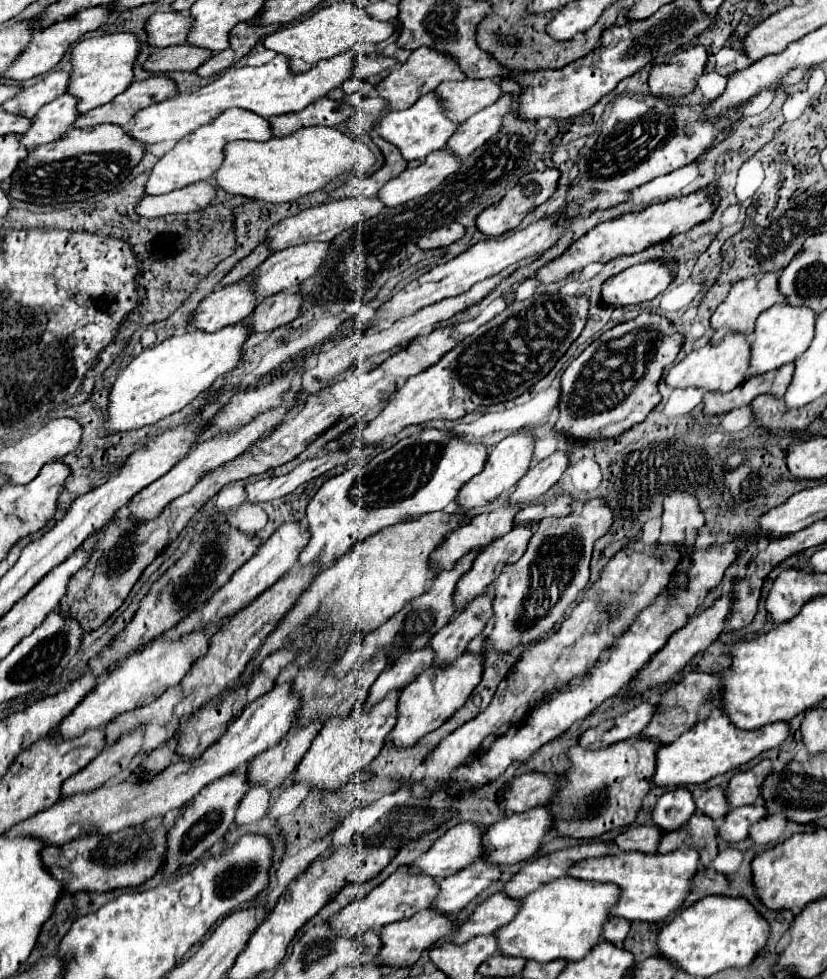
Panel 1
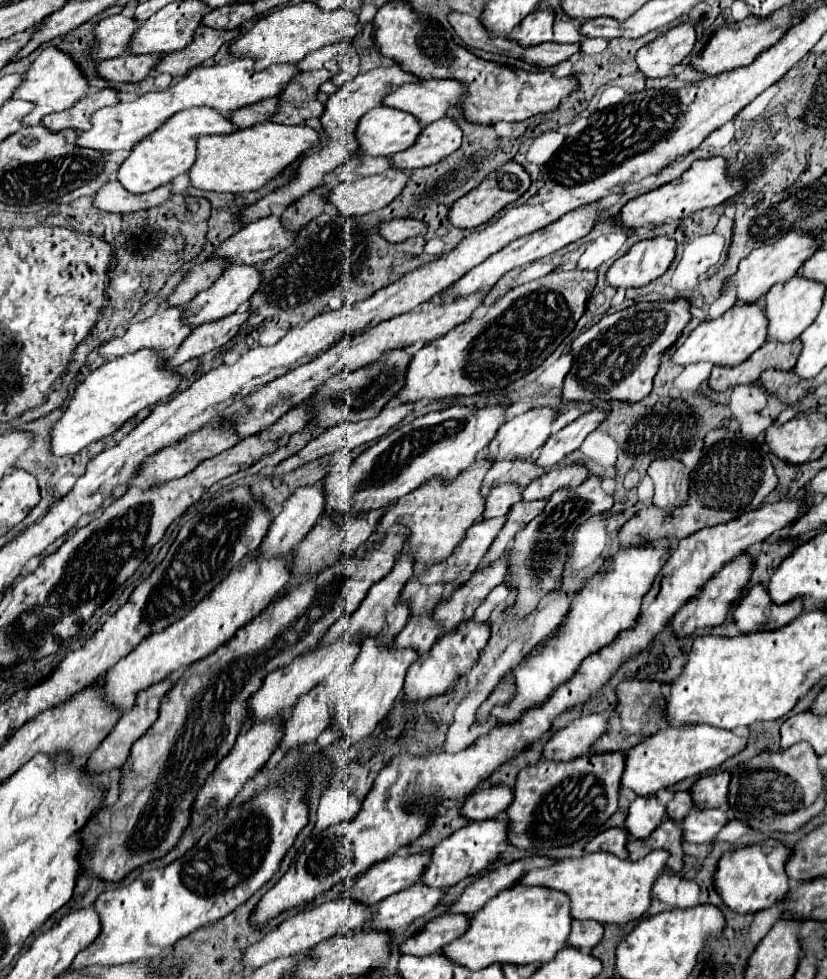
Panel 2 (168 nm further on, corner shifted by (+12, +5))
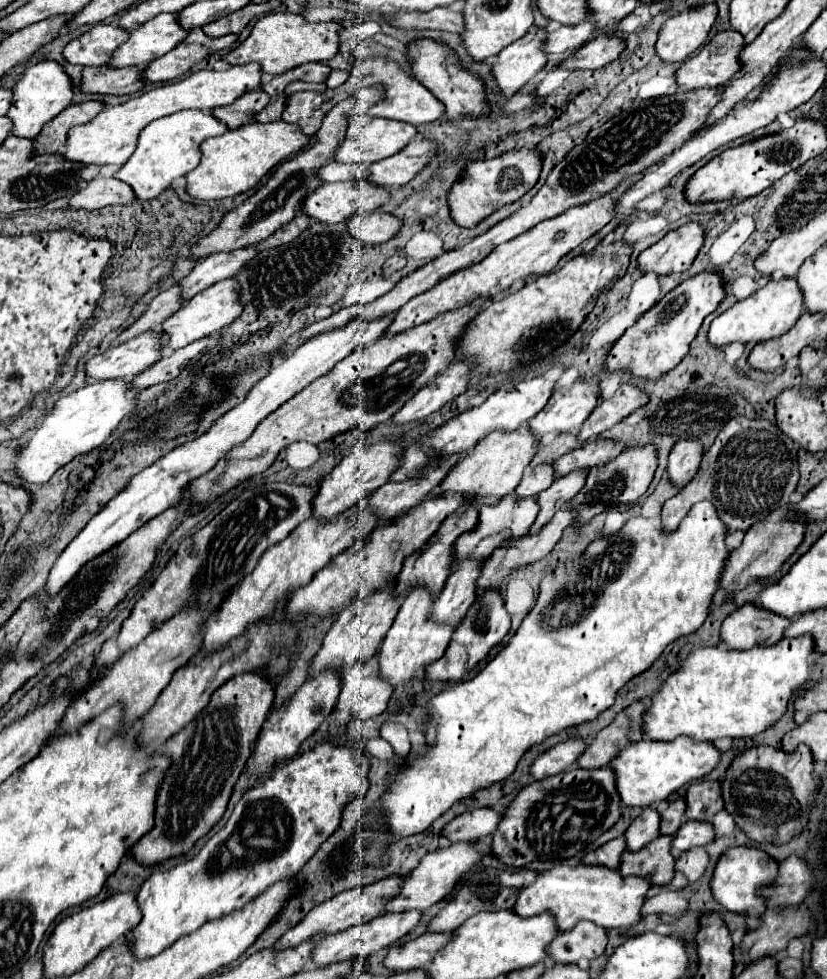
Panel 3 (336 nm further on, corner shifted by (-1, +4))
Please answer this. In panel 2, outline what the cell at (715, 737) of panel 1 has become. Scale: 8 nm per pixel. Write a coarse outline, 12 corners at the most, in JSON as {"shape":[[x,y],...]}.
{"shape":[[667,728],[625,752],[621,788],[657,794],[721,766],[745,736]]}

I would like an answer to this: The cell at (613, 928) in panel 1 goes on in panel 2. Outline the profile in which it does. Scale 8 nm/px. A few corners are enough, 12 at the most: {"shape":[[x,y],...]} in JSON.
{"shape":[[575,920],[567,944],[589,954],[603,936],[599,922]]}

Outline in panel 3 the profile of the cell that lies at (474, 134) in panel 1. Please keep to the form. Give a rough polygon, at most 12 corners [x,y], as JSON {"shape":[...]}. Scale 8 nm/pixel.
{"shape":[[414,139],[398,155],[370,165],[382,187],[414,179],[438,153],[434,139]]}

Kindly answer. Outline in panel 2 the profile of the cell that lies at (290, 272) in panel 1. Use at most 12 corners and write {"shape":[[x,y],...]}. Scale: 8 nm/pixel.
{"shape":[[229,266],[183,312],[191,328],[237,312],[257,292],[255,266]]}

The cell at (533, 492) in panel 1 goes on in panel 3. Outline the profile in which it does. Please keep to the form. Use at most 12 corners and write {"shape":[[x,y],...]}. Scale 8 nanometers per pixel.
{"shape":[[622,385],[584,421],[578,443],[598,439],[620,423],[648,395]]}

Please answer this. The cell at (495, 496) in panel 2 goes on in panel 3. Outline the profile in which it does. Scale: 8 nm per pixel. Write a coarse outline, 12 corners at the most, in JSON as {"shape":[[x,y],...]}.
{"shape":[[536,465],[526,471],[516,497],[536,497],[546,491],[552,465]]}

